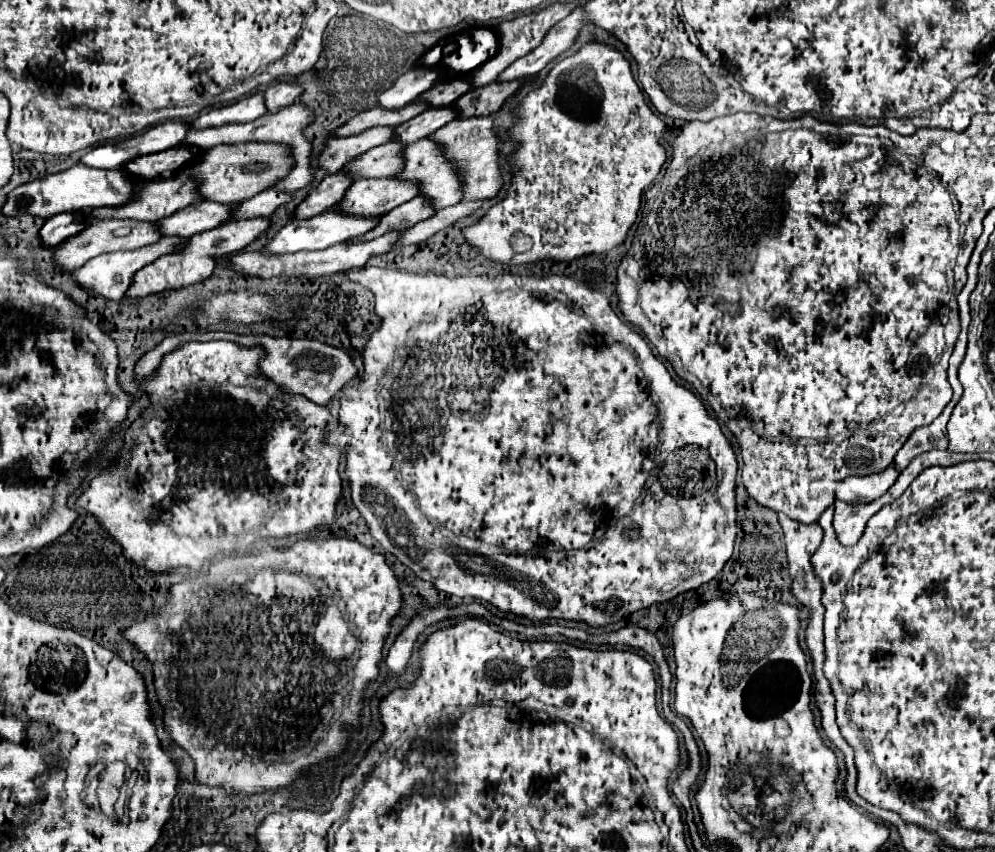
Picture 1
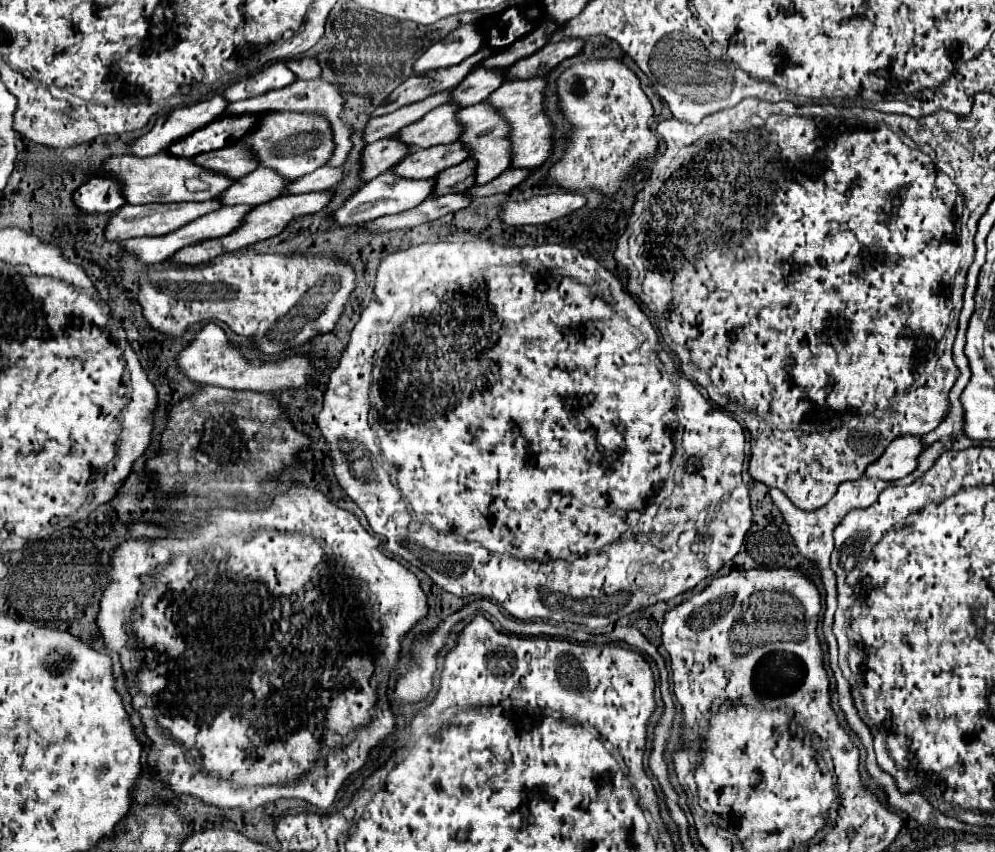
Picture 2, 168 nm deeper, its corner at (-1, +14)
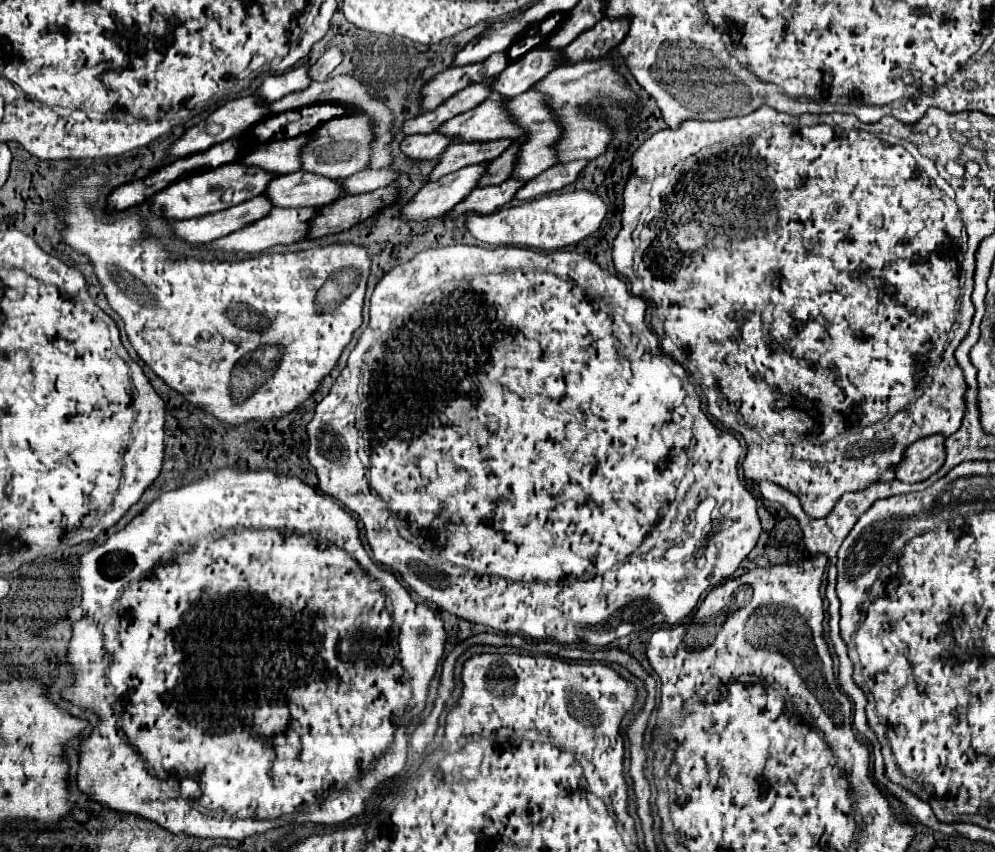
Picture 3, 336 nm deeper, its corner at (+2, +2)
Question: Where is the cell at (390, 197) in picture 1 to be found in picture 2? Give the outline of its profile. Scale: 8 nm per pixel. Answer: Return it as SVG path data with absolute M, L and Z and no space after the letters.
M452 142L452 144L438 144L430 148L418 148L400 166L394 166L392 172L400 178L412 178L412 180L426 180L434 178L438 172L456 166L464 162L470 156L470 150L464 148L462 142Z

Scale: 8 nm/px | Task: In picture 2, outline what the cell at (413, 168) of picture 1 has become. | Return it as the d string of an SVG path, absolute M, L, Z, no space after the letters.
M488 102L466 106L460 110L458 116L464 126L464 134L460 136L460 142L464 142L464 146L472 146L472 158L480 162L480 166L476 166L478 170L476 184L486 184L498 178L498 174L502 174L512 166L514 150L510 142L510 122L496 110L496 106L488 106Z

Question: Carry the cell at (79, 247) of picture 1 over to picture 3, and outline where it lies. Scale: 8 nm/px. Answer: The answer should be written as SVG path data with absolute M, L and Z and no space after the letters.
M265 196L251 198L241 206L231 206L229 210L221 210L217 214L205 214L201 218L177 220L173 222L173 236L177 240L195 244L195 242L209 242L221 238L241 226L263 218L273 206L267 202Z

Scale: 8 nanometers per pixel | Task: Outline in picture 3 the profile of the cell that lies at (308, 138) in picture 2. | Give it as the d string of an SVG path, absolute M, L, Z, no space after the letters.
M349 116L349 118L333 118L333 122L325 122L321 130L309 132L309 142L305 150L301 150L301 170L309 170L311 174L321 174L325 178L345 178L365 168L371 152L371 124L365 116Z

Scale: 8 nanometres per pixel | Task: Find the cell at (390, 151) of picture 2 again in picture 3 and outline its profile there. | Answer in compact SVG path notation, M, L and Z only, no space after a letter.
M431 132L431 134L407 136L399 148L409 160L421 162L421 160L435 160L449 144L451 144L451 138Z

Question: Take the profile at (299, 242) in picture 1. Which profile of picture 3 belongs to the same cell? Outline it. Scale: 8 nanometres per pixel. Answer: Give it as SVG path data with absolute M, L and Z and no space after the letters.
M475 164L447 174L435 182L427 182L407 204L401 206L403 220L427 220L443 216L459 204L471 190L475 190L485 164Z

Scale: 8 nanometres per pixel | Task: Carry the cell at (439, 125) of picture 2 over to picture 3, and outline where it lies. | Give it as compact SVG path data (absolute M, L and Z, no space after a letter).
M491 94L485 102L481 102L481 106L475 106L465 114L457 114L457 118L441 124L439 130L441 134L453 134L457 142L489 142L497 138L517 140L521 130L507 120L503 112L505 102L507 98Z

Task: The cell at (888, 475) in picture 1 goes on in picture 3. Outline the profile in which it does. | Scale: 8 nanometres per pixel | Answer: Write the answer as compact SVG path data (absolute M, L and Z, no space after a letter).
M935 434L913 442L913 446L905 450L905 458L901 458L901 466L895 470L895 478L907 484L927 480L945 462L943 440L943 436Z

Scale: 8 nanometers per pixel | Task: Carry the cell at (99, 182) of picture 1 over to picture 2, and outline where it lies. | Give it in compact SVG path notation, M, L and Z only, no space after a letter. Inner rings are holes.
M158 154L156 158L136 158L136 156L116 156L104 162L104 170L96 174L116 174L120 182L124 182L124 196L128 198L128 204L168 204L168 202L204 202L204 200L214 200L218 198L224 190L228 190L236 180L222 174L214 172L208 168L202 168L194 164L190 158L176 158L176 156L166 156ZM188 178L200 178L202 182L210 184L210 190L206 192L188 192L184 188L184 182ZM152 198L152 202L148 200Z

